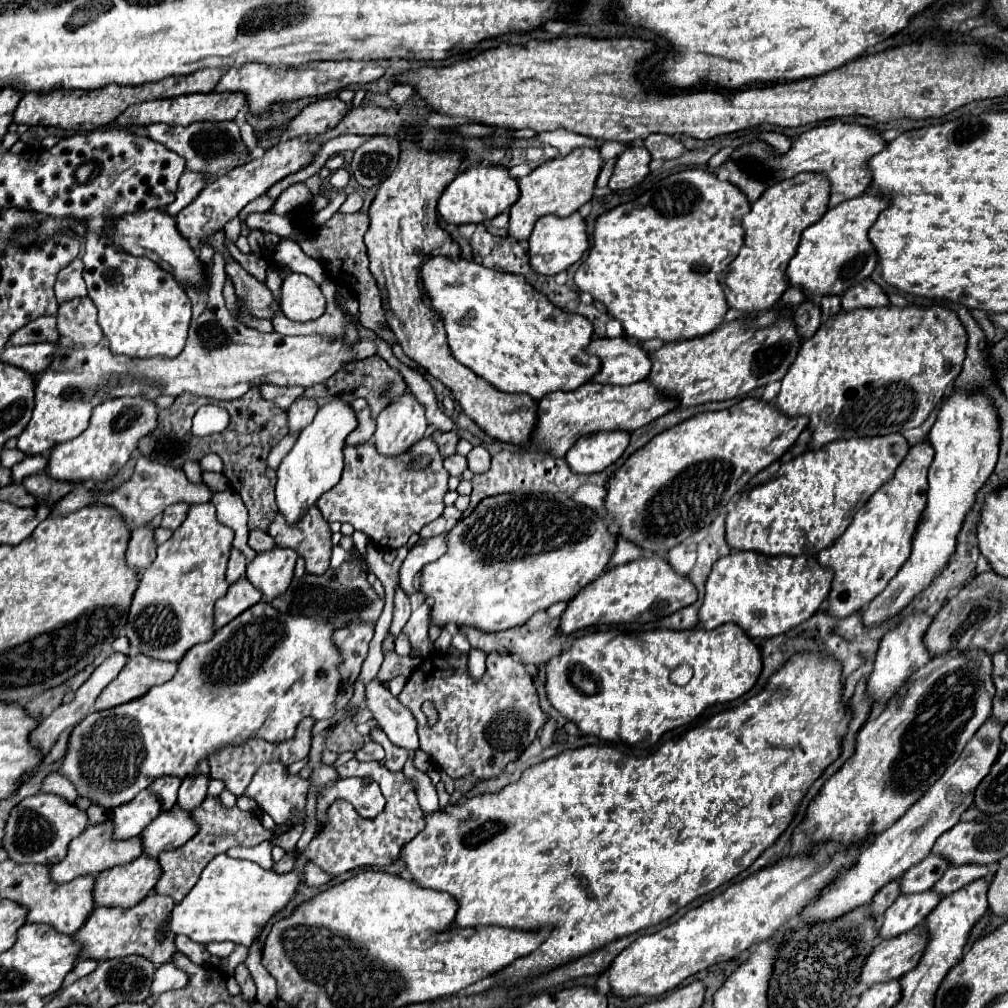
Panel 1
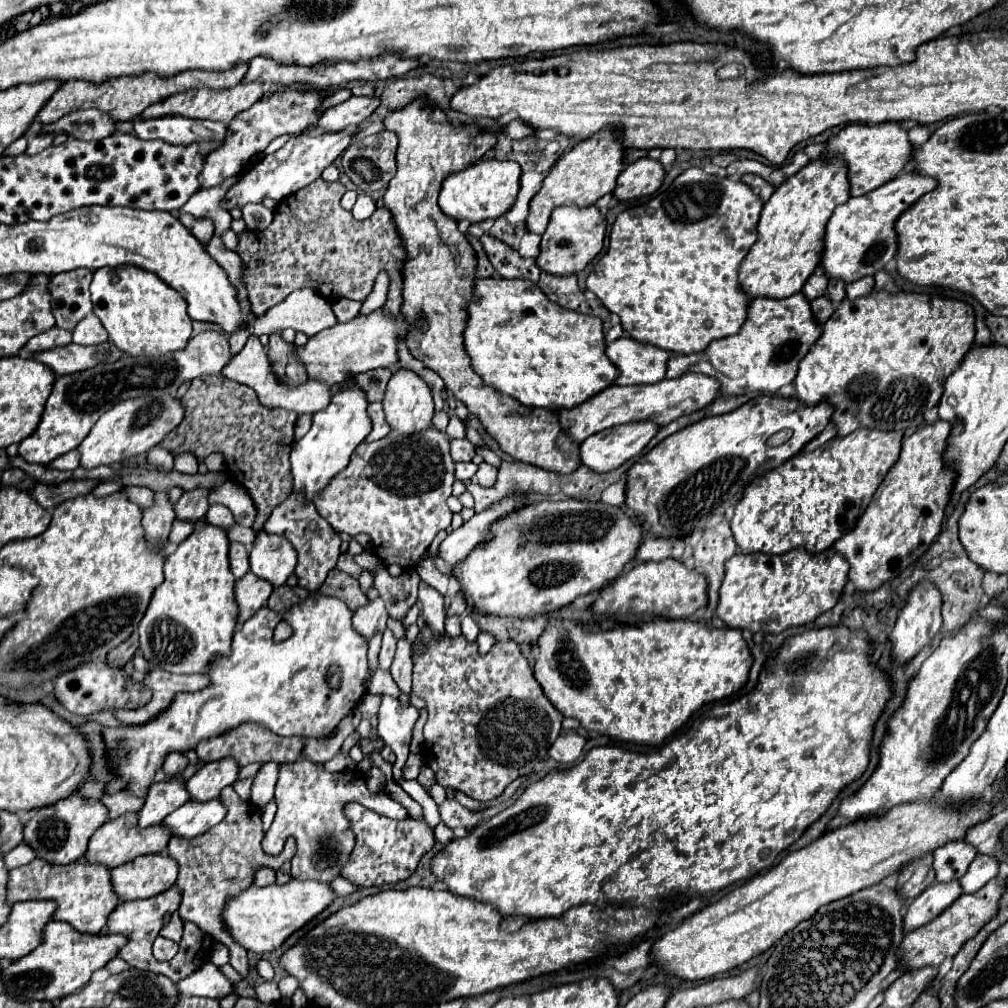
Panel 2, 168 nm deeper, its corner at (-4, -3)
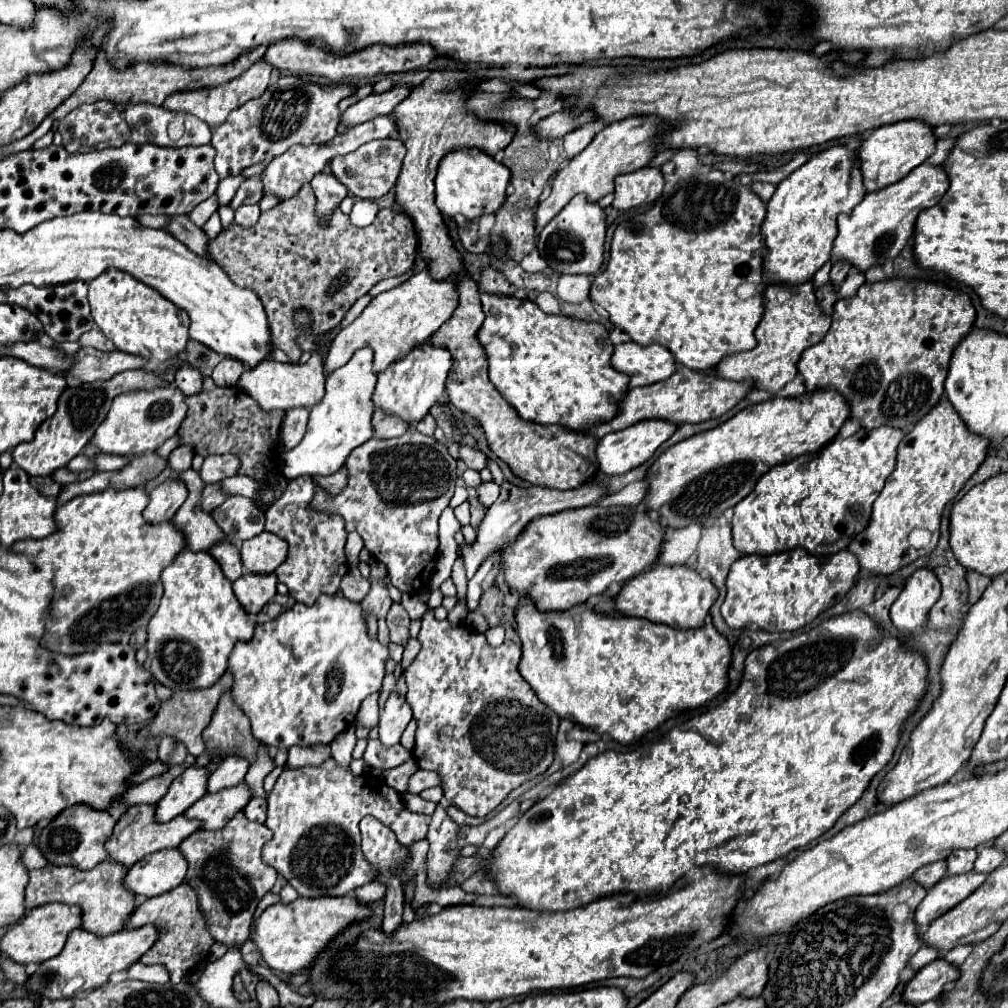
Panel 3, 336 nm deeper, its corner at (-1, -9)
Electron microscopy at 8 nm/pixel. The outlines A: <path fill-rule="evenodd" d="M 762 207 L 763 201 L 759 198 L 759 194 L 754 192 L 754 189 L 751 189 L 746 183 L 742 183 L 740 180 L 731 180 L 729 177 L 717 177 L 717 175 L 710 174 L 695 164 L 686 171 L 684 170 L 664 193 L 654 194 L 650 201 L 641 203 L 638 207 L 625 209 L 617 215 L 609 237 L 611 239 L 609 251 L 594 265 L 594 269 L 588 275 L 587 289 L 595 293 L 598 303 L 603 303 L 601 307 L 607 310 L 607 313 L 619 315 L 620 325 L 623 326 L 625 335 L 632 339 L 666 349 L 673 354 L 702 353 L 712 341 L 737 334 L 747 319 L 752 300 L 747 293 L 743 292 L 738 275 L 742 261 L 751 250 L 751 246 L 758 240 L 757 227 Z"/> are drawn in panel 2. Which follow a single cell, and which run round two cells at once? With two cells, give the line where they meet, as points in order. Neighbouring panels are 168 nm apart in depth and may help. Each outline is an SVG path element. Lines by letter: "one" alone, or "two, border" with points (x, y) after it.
A: one

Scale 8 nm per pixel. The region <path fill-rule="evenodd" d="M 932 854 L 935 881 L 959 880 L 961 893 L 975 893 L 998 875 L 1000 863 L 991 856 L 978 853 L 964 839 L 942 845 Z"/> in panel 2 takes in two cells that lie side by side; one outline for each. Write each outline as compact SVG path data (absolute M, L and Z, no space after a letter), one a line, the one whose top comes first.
M964 839L951 841L935 849L933 868L936 873L936 882L959 880L966 873L968 865L971 865L977 849Z
M977 853L971 865L968 865L966 873L959 878L961 893L970 894L979 891L983 885L998 875L999 864L995 858Z

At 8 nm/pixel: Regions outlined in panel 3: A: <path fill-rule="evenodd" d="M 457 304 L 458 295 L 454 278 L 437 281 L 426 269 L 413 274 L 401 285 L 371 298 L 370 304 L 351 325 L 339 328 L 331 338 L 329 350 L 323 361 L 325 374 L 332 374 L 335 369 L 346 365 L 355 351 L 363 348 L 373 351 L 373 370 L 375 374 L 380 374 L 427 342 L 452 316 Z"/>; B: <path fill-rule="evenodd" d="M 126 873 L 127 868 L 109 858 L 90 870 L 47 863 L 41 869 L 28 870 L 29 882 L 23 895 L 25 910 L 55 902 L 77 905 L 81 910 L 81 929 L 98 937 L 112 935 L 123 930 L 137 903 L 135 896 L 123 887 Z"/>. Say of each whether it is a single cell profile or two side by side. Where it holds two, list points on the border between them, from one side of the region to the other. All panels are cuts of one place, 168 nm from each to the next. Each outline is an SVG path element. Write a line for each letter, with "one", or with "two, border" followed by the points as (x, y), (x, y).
A: one
B: one

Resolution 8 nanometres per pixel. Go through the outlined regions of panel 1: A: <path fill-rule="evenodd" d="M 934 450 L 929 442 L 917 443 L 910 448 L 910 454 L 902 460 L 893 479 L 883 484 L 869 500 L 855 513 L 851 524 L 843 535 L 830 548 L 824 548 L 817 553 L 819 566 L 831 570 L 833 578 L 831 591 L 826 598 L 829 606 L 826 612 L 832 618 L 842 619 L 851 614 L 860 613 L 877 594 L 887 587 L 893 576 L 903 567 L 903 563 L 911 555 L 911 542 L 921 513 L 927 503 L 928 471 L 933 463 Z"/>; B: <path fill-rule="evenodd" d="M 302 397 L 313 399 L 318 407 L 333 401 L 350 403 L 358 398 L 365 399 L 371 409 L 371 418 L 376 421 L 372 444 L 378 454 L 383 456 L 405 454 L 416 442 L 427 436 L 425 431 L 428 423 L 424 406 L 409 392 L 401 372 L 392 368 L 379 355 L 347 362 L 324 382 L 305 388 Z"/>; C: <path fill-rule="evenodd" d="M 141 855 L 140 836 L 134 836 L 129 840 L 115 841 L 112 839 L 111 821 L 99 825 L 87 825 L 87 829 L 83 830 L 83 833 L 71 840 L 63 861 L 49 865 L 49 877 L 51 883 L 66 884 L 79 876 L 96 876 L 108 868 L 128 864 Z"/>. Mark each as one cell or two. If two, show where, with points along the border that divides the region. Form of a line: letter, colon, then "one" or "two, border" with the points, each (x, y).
A: one
B: two, border (408, 392), (404, 392), (391, 401), (378, 414), (375, 420)
C: one

